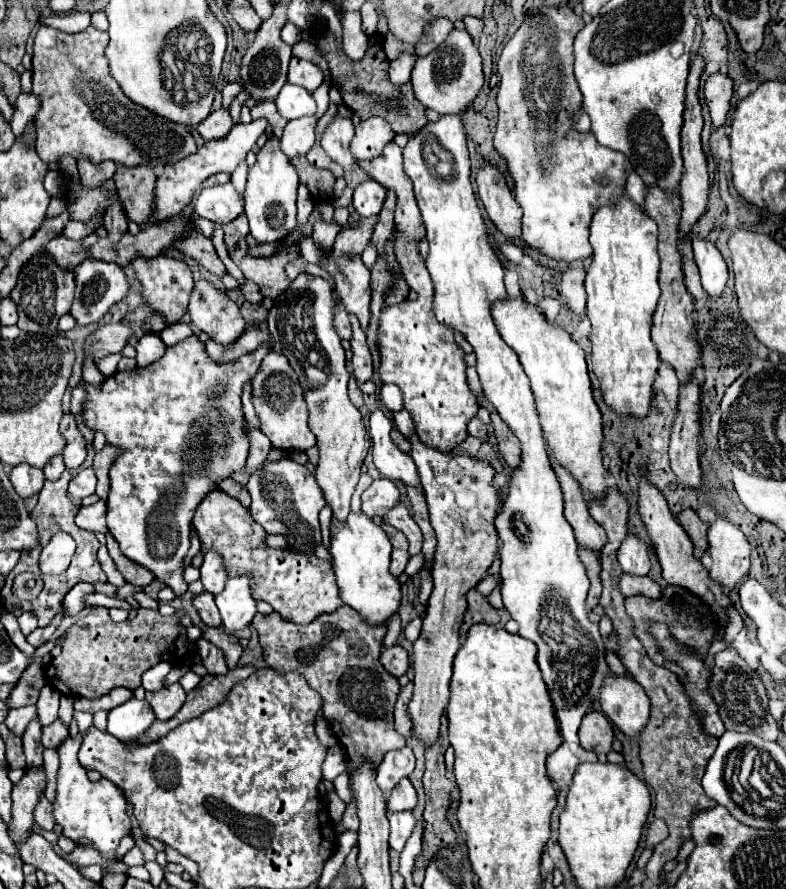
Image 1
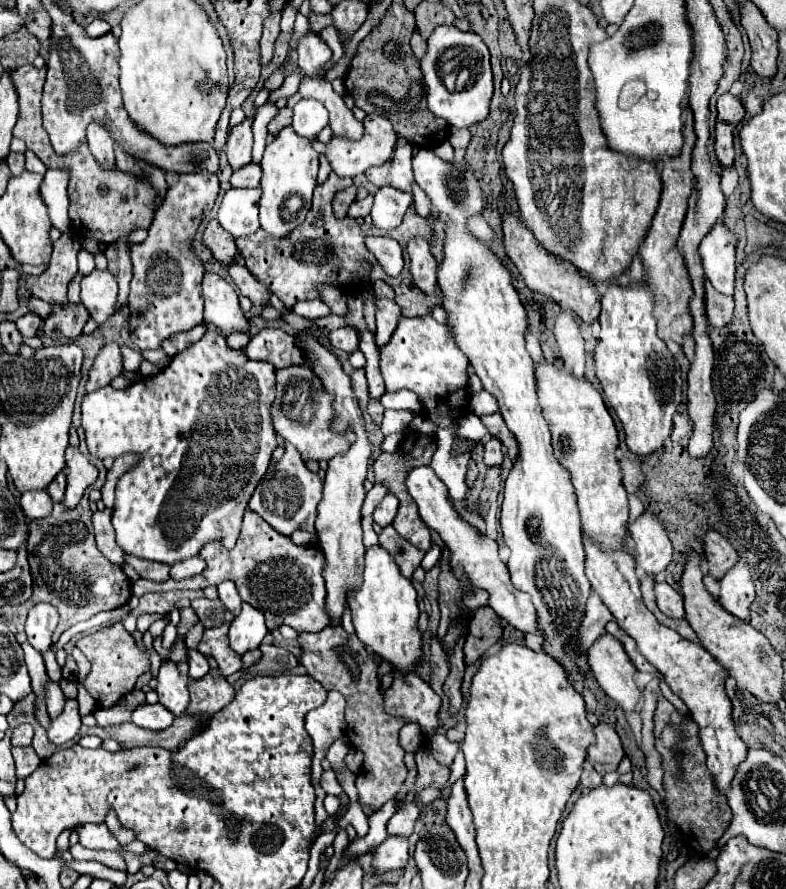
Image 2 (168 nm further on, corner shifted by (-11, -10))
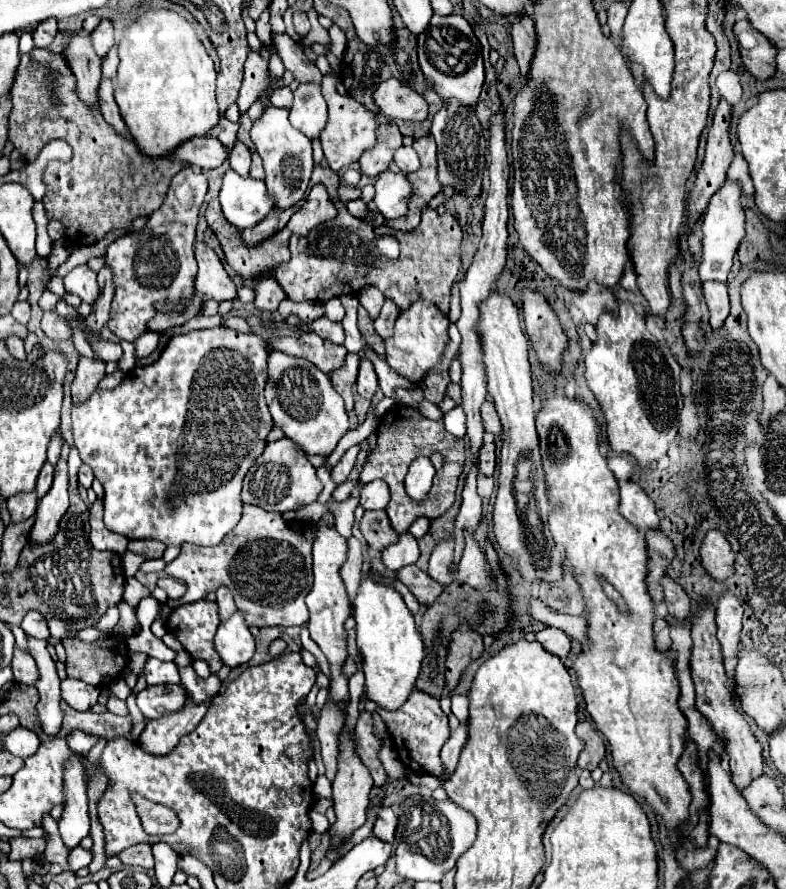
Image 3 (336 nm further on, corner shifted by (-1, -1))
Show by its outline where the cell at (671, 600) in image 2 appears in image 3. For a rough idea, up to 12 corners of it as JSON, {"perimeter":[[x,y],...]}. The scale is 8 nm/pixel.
{"perimeter":[[667,575],[663,577],[669,613],[687,619],[691,599],[685,589]]}

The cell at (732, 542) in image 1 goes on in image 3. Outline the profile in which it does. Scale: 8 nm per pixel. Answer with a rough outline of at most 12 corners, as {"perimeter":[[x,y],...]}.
{"perimeter":[[733,593],[717,601],[721,655],[737,657],[743,607]]}

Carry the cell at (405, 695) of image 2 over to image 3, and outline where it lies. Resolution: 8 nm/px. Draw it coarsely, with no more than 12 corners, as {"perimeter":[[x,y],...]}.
{"perimeter":[[415,689],[399,711],[377,713],[409,771],[445,777],[449,721]]}

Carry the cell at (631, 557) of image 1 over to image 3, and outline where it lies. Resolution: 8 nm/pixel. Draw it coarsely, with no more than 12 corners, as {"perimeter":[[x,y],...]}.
{"perimeter":[[619,481],[619,511],[643,533],[659,527],[653,499]]}

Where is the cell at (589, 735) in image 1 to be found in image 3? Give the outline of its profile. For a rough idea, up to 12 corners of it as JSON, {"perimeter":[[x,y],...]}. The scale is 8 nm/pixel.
{"perimeter":[[591,721],[577,723],[585,743],[579,767],[593,771],[605,757],[605,743]]}

